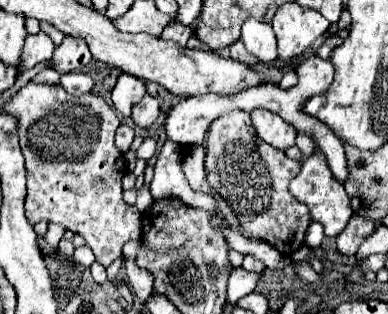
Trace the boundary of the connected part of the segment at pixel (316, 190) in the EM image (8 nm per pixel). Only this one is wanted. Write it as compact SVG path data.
M319 150L313 152L309 158L303 158L303 162L301 162L301 172L291 180L289 192L291 192L299 202L303 202L303 204L309 206L311 218L323 224L327 236L337 236L337 234L341 234L343 228L347 226L349 218L353 216L351 198L347 196L343 184L339 184L339 182L331 176L331 170L329 170L329 166L327 166L327 160L325 160L323 152L319 152Z

